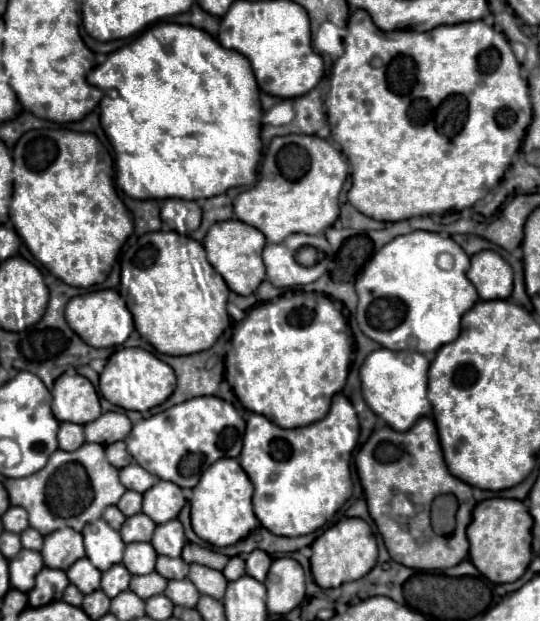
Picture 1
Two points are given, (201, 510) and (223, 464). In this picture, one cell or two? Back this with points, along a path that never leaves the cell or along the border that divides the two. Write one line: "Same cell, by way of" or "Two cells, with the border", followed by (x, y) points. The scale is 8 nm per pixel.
Same cell, by way of (212, 498), (215, 479)

